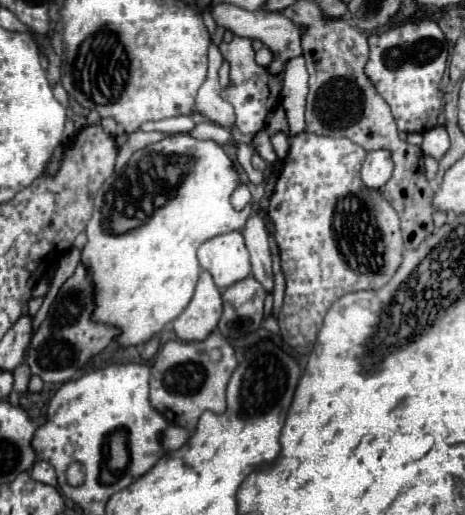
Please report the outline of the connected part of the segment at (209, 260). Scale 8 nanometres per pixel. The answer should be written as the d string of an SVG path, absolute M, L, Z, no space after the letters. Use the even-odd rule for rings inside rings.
M228 232L206 240L198 248L198 260L200 268L212 274L220 290L250 276L250 258L240 232Z

